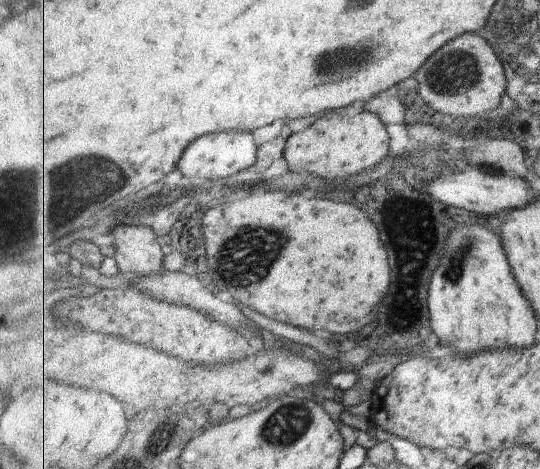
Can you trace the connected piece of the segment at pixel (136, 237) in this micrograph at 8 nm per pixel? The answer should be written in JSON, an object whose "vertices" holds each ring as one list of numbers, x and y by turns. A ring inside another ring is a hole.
{"vertices":[[120,223,109,234,115,238,114,259,119,270,131,276,151,276,163,271,165,254,152,228]]}

